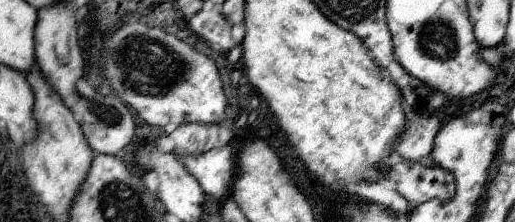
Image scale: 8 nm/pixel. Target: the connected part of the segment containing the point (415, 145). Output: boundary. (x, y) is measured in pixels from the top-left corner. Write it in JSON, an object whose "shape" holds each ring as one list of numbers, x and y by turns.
{"shape":[[408,113,408,123,406,123,406,133,402,133,398,145,394,145,394,157,406,161,406,163,422,163,432,167,430,151,434,147,434,137,440,129,440,121,430,115,420,115,420,113]]}

